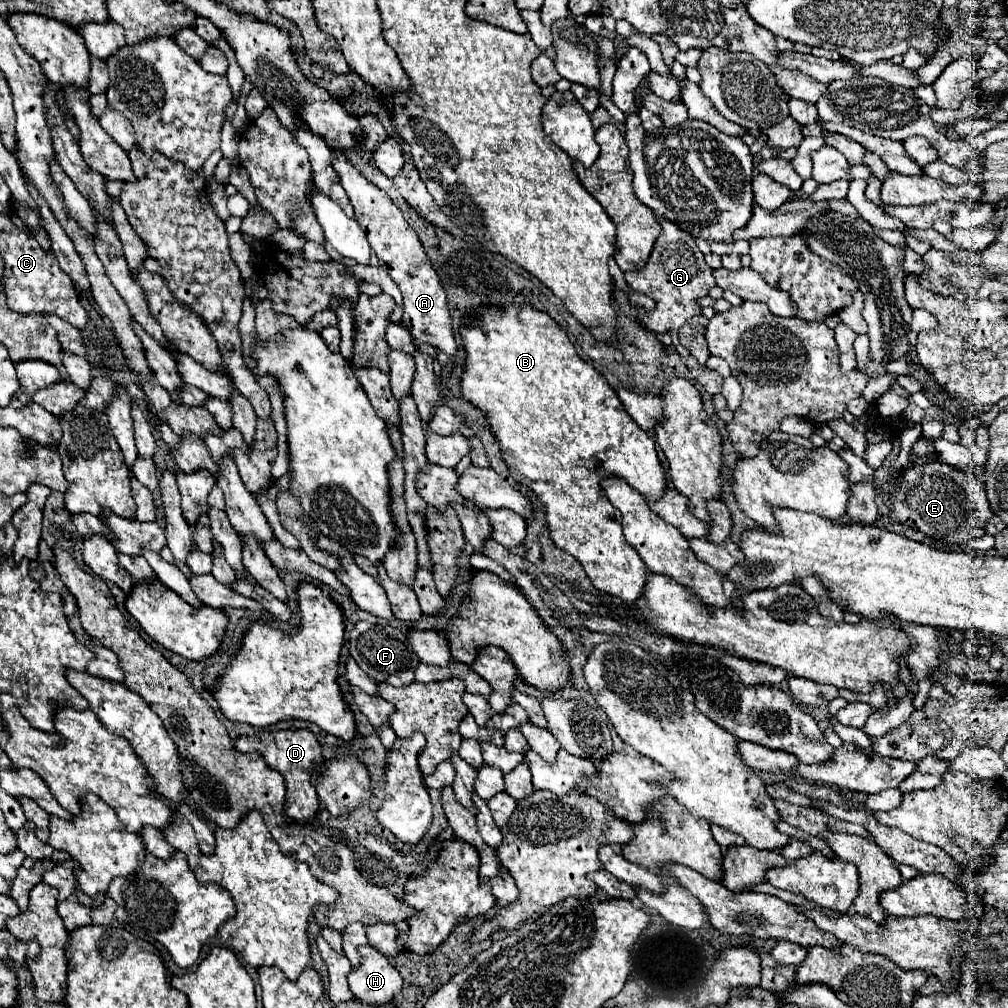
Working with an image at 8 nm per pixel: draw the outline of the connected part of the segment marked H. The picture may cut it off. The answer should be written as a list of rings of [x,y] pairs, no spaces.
[[[372,945],[358,947],[362,963],[348,973],[348,985],[356,999],[368,1005],[380,1005],[392,999],[402,989],[402,977],[390,965],[388,957]]]

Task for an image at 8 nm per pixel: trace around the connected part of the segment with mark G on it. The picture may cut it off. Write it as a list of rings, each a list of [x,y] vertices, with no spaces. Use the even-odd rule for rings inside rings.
[[[656,215],[656,219],[662,225],[662,233],[658,235],[654,243],[652,255],[642,271],[626,273],[626,283],[634,291],[644,293],[656,301],[654,311],[644,313],[642,309],[638,309],[638,315],[640,315],[642,325],[648,331],[664,335],[670,331],[678,331],[692,315],[700,315],[702,309],[696,299],[708,295],[708,289],[714,287],[716,283],[712,277],[712,269],[706,265],[704,255],[696,247],[694,237],[686,235],[686,231],[682,231],[678,225],[670,223],[668,219],[662,219],[660,215]]]

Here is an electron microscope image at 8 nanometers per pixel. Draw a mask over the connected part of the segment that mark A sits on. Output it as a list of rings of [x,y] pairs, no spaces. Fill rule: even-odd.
[[[334,151],[332,157],[332,167],[340,177],[340,183],[344,191],[348,193],[350,203],[354,207],[354,217],[364,229],[370,247],[374,249],[380,267],[388,271],[392,281],[398,285],[402,291],[404,299],[404,325],[412,333],[412,337],[430,343],[432,347],[456,355],[456,343],[454,343],[454,333],[452,333],[452,323],[450,323],[450,313],[448,313],[448,303],[446,303],[446,293],[442,291],[442,283],[430,267],[430,261],[426,259],[426,250],[420,243],[418,235],[404,219],[402,212],[382,189],[372,185],[350,161],[342,151]]]

